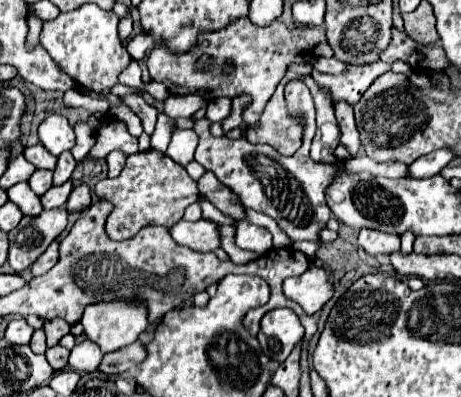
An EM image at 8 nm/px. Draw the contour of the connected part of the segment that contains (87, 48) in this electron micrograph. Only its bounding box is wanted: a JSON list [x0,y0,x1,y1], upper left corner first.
[41,5,133,93]

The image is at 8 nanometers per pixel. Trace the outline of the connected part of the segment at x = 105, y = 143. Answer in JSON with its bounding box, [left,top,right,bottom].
[85,117,137,159]

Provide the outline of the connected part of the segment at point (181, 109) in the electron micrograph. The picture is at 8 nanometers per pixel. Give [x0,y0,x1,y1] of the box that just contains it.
[165,95,205,117]

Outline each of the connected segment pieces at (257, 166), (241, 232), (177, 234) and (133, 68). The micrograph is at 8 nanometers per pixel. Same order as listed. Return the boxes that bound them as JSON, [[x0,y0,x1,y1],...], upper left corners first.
[[193,79,339,241],[235,221,273,255],[169,219,220,253],[119,61,143,89]]

